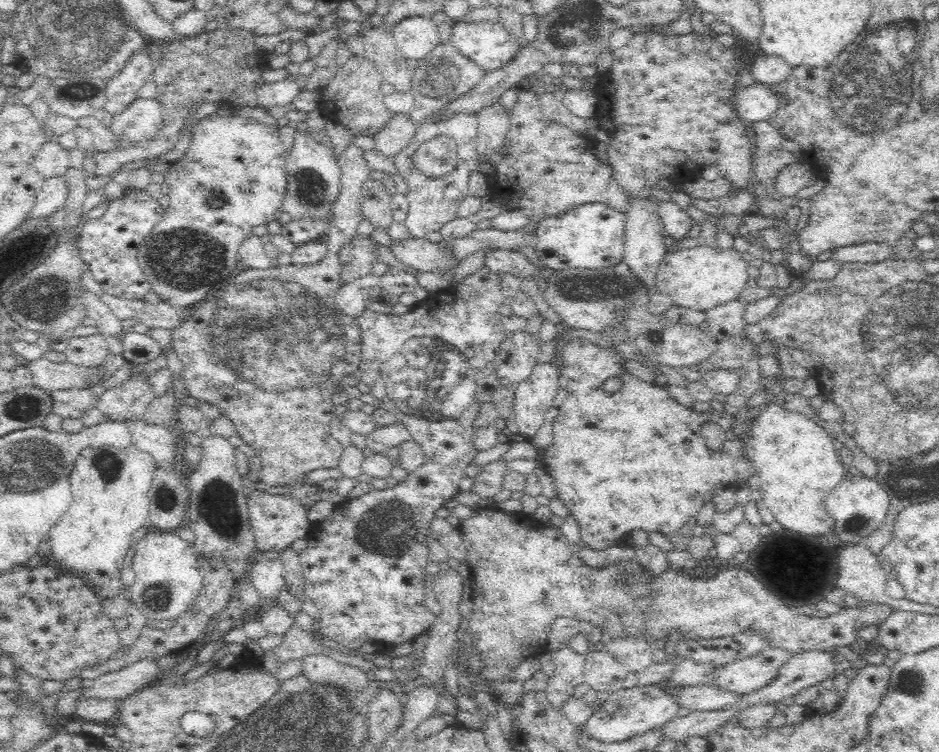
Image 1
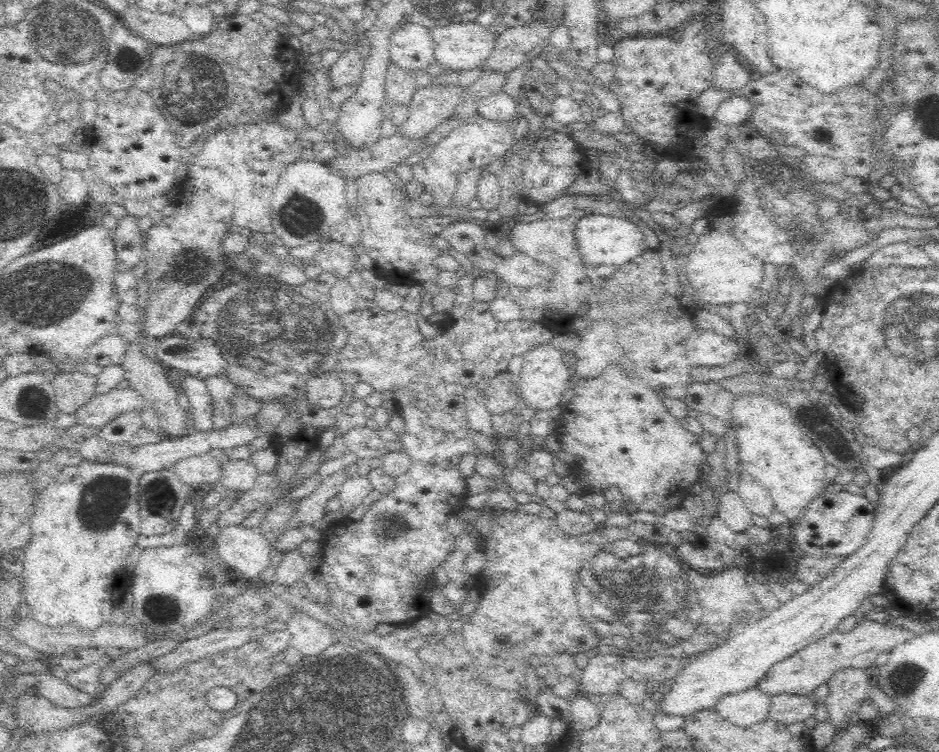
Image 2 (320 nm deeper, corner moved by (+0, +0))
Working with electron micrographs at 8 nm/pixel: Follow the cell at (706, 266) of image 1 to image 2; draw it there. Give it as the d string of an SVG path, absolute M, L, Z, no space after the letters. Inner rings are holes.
M711 230L702 235L694 246L684 252L680 264L682 275L686 275L695 298L716 306L748 298L748 294L762 282L763 263L748 253L733 235L726 232Z

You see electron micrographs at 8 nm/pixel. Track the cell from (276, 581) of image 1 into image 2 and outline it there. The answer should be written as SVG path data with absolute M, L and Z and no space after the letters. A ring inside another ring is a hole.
M230 525L218 530L214 538L215 557L222 565L230 566L247 578L258 578L271 565L270 554L272 546L270 541L257 529L243 527L240 525Z

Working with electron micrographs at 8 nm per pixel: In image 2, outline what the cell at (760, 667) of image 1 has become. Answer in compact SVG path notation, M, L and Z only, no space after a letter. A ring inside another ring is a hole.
M866 619L846 634L837 630L831 632L816 643L806 646L802 651L790 656L786 661L772 665L762 680L756 684L756 689L769 697L780 694L798 696L812 694L818 686L825 685L836 670L848 667L864 669L867 666L873 666L879 654L889 654L894 648L911 640L914 635L912 631L903 627L878 624L878 622Z

